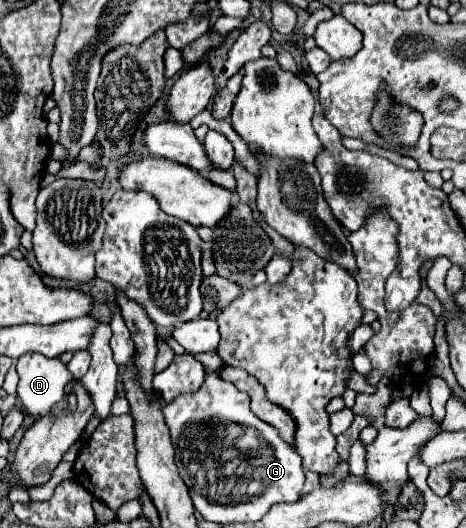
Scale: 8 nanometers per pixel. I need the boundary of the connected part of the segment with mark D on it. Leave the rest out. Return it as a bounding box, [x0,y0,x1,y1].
[17,354,75,420]

